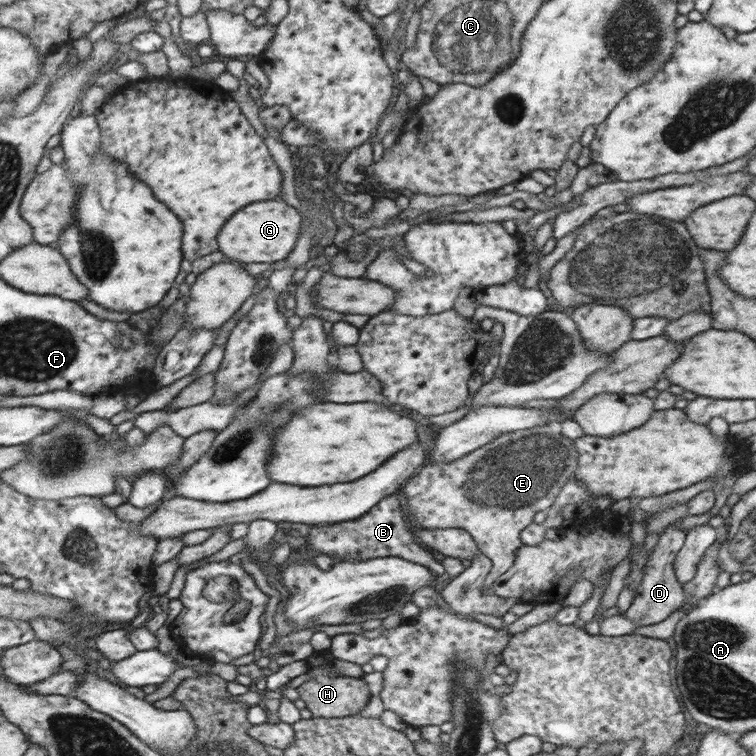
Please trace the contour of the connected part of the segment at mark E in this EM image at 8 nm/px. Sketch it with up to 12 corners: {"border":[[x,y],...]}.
{"border":[[551,423],[503,433],[402,490],[417,533],[465,530],[512,566],[519,534],[573,477]]}

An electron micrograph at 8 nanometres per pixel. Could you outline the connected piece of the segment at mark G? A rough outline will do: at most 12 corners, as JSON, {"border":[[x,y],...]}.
{"border":[[257,202],[229,218],[221,254],[277,262],[300,236],[299,214]]}

